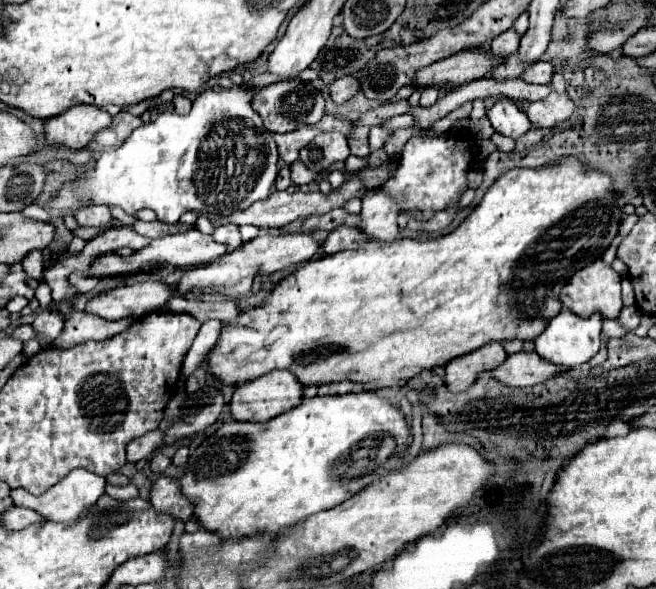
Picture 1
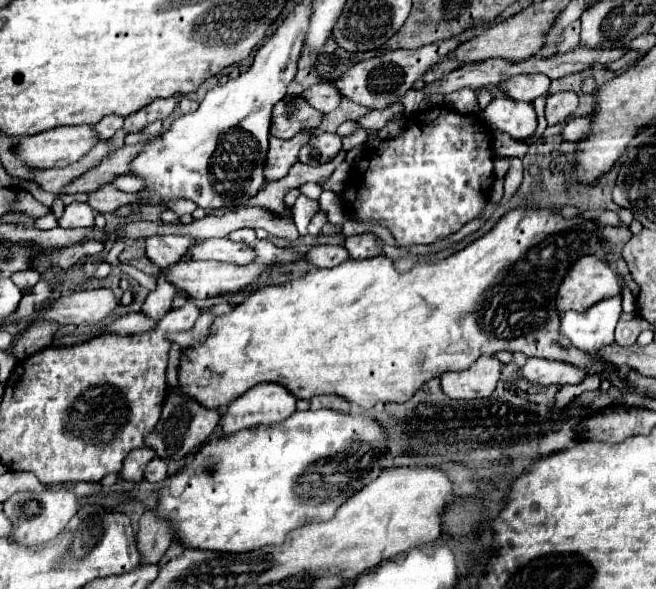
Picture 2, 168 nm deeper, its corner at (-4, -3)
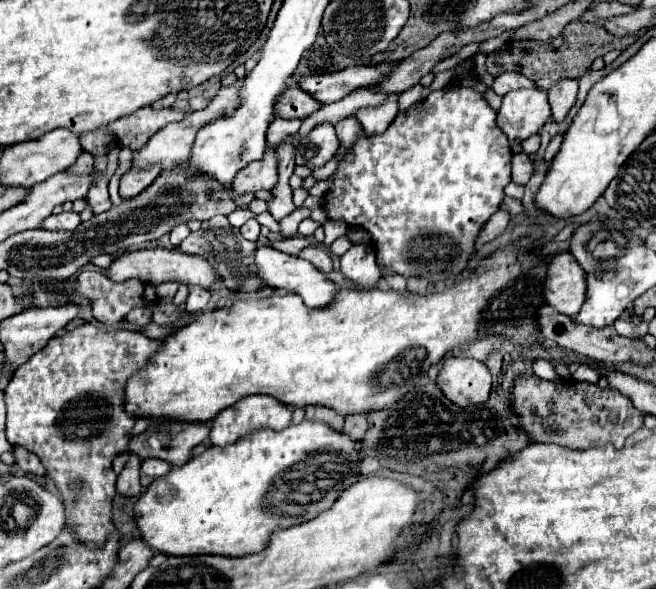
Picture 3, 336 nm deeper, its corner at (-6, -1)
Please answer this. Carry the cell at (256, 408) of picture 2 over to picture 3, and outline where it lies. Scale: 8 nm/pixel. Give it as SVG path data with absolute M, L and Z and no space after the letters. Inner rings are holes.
M249 395L243 397L241 401L237 401L235 405L223 409L211 423L211 433L209 433L209 441L215 447L225 447L229 443L237 443L239 439L247 437L253 431L259 429L273 429L273 431L281 431L283 427L291 425L291 407L271 399L269 395Z

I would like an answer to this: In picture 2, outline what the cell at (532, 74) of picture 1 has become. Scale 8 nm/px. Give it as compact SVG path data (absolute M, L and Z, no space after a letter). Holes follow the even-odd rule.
M513 75L503 81L503 89L511 99L519 101L533 101L547 93L551 79L545 75Z

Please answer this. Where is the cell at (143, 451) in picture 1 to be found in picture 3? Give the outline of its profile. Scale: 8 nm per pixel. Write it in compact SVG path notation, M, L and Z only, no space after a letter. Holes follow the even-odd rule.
M131 455L127 465L117 477L117 493L123 497L139 497L141 495L141 483L139 483L139 467L141 459Z

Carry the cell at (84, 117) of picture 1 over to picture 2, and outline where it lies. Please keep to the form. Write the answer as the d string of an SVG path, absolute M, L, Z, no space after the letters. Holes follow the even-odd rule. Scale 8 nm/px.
M93 125L55 127L37 135L21 137L17 153L35 169L65 167L79 161L99 141Z

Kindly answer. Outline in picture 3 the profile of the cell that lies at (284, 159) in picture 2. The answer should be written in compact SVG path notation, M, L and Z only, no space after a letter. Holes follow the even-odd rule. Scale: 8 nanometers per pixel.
M267 151L263 161L255 161L249 163L247 167L243 167L233 183L231 189L237 195L245 195L245 193L255 193L255 191L271 191L271 187L275 187L275 179L277 179L277 159L273 151Z

